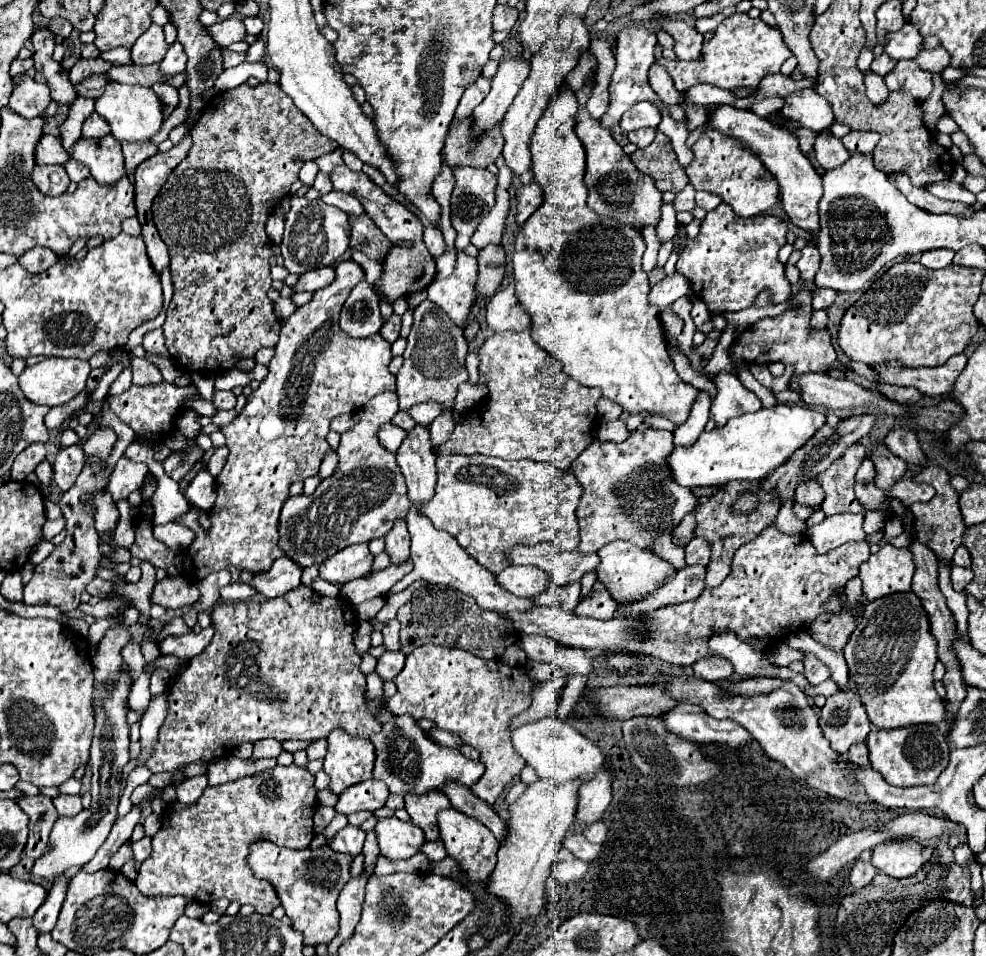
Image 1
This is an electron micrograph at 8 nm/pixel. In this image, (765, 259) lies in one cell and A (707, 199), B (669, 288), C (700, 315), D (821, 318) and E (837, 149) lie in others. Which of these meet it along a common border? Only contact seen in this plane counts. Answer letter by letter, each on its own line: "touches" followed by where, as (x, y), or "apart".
A: touches (715, 207)
B: touches (687, 279)
C: touches (705, 304)
D: apart
E: apart

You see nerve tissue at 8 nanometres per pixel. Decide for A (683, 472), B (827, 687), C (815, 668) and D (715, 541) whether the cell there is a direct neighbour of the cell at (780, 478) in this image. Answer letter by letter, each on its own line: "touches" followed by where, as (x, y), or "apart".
A: touches (795, 451)
B: apart
C: apart
D: touches (781, 496)

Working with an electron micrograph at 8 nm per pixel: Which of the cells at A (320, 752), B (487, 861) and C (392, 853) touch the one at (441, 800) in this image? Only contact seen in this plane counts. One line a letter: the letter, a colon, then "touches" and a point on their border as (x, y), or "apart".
A: apart
B: touches (437, 820)
C: touches (420, 828)

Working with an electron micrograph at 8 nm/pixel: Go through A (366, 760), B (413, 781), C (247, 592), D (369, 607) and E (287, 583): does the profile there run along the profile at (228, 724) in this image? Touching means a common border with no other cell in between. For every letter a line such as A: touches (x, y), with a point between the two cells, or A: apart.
A: touches (348, 732)
B: touches (377, 732)
C: touches (236, 601)
D: touches (355, 614)
E: touches (281, 594)

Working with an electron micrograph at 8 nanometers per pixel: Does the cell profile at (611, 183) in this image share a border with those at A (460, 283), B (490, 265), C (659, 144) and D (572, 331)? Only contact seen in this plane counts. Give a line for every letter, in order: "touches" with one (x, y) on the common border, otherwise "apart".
A: apart
B: apart
C: touches (646, 174)
D: touches (585, 172)

